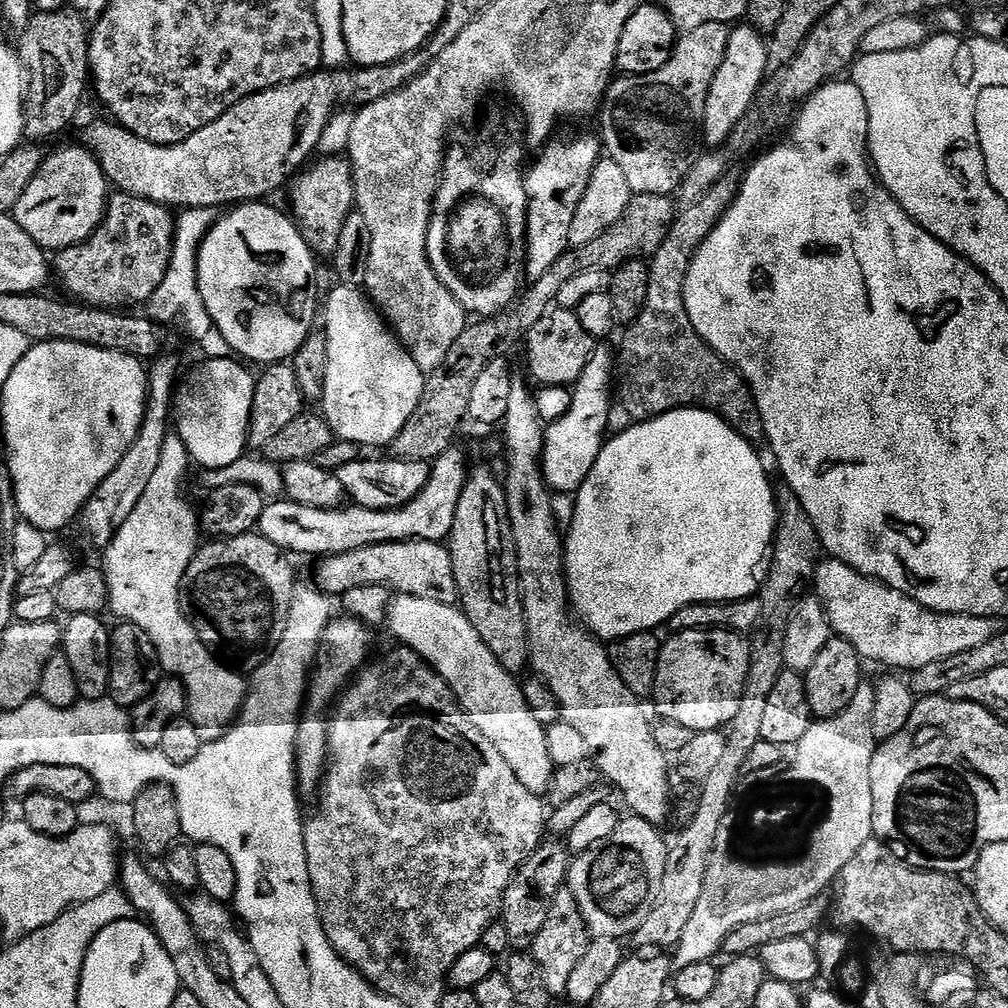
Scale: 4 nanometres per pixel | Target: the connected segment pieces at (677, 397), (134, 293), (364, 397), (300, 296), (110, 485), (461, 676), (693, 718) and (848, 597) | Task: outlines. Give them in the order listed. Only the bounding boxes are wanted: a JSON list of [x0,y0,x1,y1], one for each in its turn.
[[618,176,764,442],[54,191,176,309],[322,283,426,448],[196,202,318,366],[78,354,180,550],[387,594,554,793],[654,628,751,730],[814,558,1002,670]]

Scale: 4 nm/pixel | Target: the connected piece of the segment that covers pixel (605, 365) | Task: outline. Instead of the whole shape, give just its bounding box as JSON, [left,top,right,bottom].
[542,347,614,493]

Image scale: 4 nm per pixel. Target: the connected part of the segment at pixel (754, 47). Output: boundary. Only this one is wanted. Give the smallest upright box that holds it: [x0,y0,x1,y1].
[702,26,770,150]

